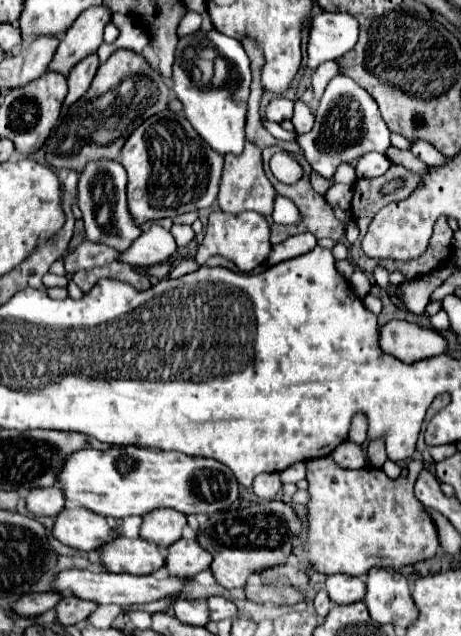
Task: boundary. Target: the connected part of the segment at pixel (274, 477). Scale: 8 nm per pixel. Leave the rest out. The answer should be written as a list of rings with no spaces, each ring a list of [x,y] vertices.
[[[261,473],[253,479],[253,491],[257,497],[263,499],[275,499],[281,491],[281,479],[279,473]]]

